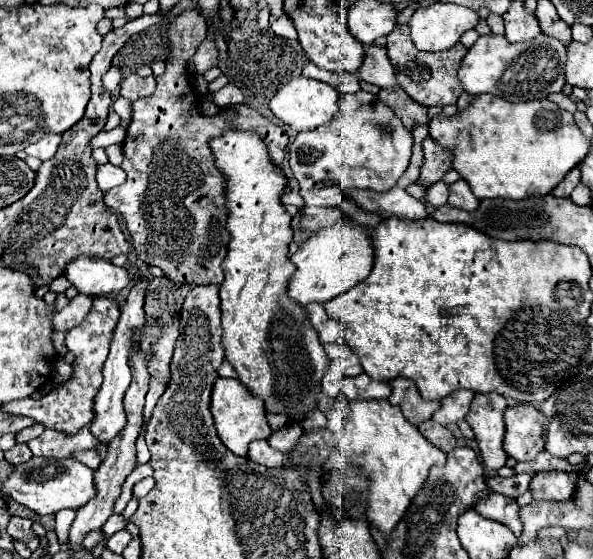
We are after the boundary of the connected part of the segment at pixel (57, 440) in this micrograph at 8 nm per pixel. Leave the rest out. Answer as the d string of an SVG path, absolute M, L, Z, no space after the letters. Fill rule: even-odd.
M89 426L81 430L75 436L65 436L59 431L46 428L39 438L27 442L33 456L41 458L73 458L77 450L89 450L99 446L99 440L95 440L89 432Z

